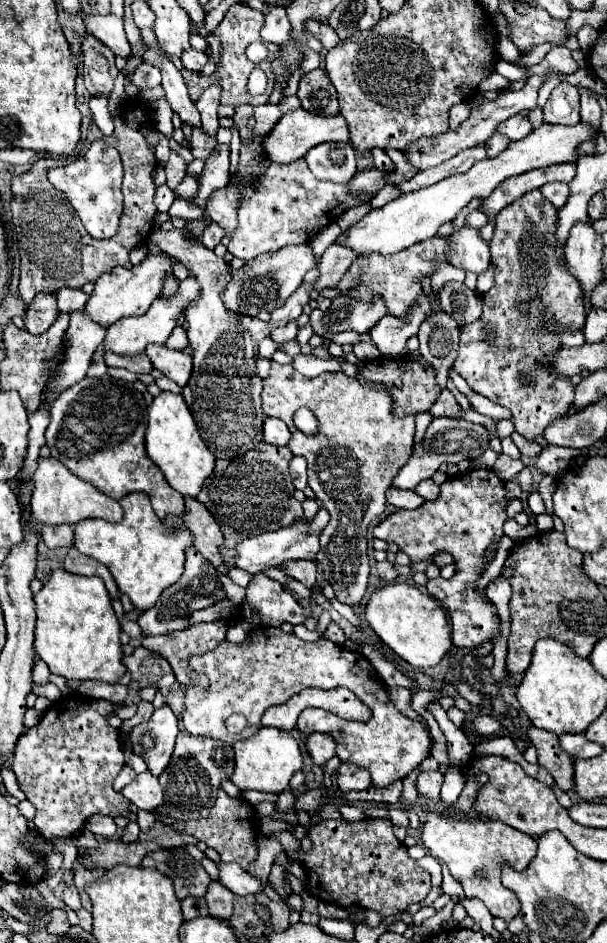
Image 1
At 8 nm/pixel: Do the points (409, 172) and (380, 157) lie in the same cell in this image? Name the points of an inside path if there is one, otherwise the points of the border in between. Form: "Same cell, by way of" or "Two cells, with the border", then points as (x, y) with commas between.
Two cells, with the border (384, 149), (395, 164), (394, 169), (387, 173)

